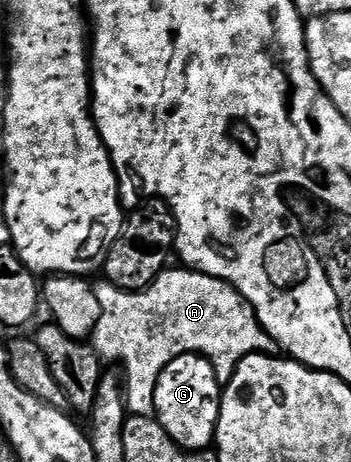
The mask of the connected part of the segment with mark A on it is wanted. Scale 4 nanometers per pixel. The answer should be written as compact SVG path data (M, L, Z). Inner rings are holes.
M165 268L147 289L139 292L121 290L106 279L99 279L93 285L97 300L101 303L101 317L89 336L89 341L104 362L121 366L125 378L125 408L128 414L136 417L150 417L154 414L157 379L161 371L165 371L165 367L169 367L169 363L181 355L200 353L207 357L217 371L220 386L225 386L241 359L251 353L275 355L280 352L279 344L268 335L257 319L254 307L232 287L231 282L205 275L198 269L178 268Z

